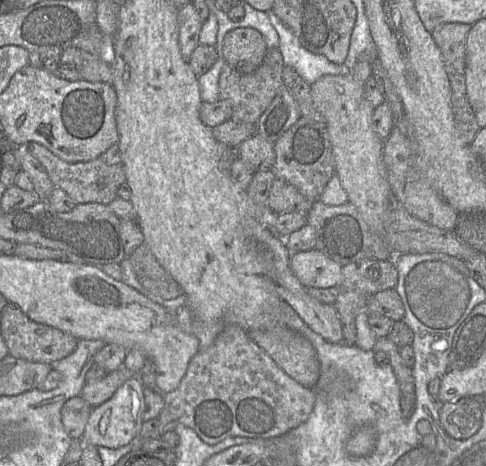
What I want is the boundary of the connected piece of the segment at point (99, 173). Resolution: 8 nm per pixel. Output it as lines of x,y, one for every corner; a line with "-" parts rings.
36,142
27,144
30,153
43,165
54,187
62,189
76,205
86,203
110,204
115,198
130,201
131,189
121,164
107,165
101,158
89,162
68,163

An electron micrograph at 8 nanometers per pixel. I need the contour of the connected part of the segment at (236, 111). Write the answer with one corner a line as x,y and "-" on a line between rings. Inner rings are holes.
279,48
268,49
262,64
252,73
240,73
226,63
222,68
218,85
219,99
229,100
232,103
233,113
230,119
256,125
279,89
284,85
283,67
283,57

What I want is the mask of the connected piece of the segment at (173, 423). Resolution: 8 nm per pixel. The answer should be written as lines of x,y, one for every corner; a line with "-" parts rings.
230,324
213,343
199,350
191,359
186,374
176,389
164,395
164,406
158,417
159,435
175,430
178,424
193,429
207,444
214,445
228,437
274,438
306,422
312,413
317,394
286,374
241,326

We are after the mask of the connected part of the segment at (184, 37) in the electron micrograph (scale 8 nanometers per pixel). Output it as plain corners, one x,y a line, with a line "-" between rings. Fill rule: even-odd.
187,3
179,9
177,21
180,52
184,60
189,62
193,51
199,45
203,21
191,3

